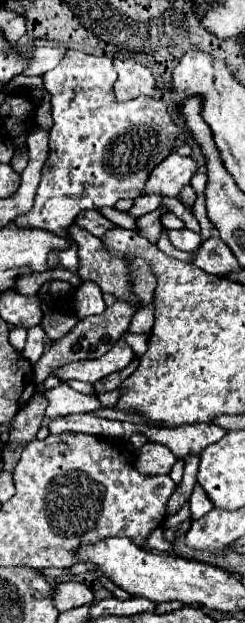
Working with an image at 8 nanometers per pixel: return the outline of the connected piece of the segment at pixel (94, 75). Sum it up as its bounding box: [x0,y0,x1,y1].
[16,50,184,272]

